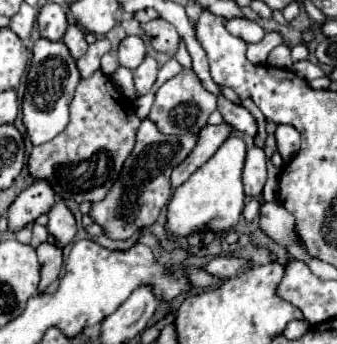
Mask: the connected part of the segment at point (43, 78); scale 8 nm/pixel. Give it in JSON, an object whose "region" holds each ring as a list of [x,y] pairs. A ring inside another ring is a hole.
{"region":[[[39,37],[33,45],[33,63],[27,73],[27,91],[23,97],[23,123],[33,145],[41,145],[59,135],[69,123],[69,105],[77,83],[81,81],[77,61],[63,41]]]}

